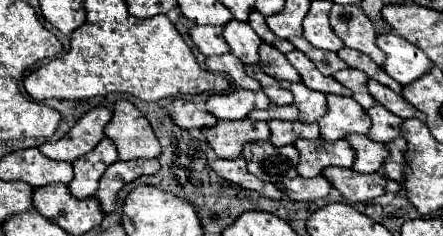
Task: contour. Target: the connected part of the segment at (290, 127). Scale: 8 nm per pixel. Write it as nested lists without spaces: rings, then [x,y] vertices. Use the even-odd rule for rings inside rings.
[[[269,120],[271,128],[271,144],[283,146],[283,144],[293,144],[297,138],[309,138],[317,140],[319,136],[319,126],[317,124],[303,124],[299,120],[287,122],[287,120]]]

